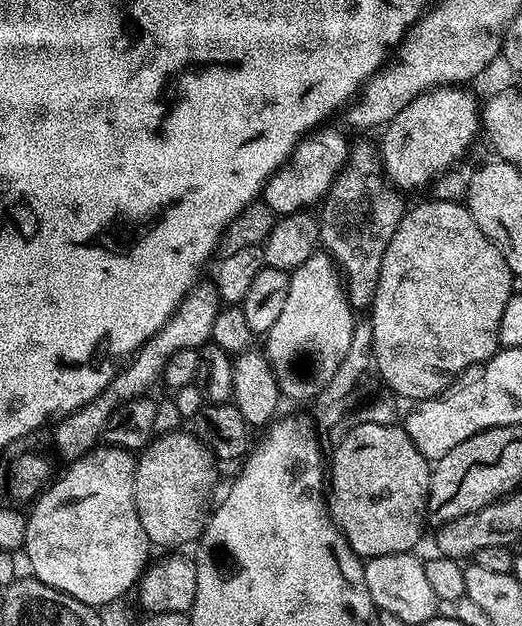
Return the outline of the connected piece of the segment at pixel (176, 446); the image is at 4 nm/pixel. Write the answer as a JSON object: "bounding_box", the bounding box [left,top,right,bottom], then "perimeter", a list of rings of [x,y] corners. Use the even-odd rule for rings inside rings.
{"bounding_box":[135,431,218,550],"perimeter":[[[185,431],[158,435],[136,457],[135,510],[150,545],[165,548],[161,550],[181,550],[184,544],[196,545],[205,533],[214,503],[218,461],[212,447],[200,435],[192,436]]]}

